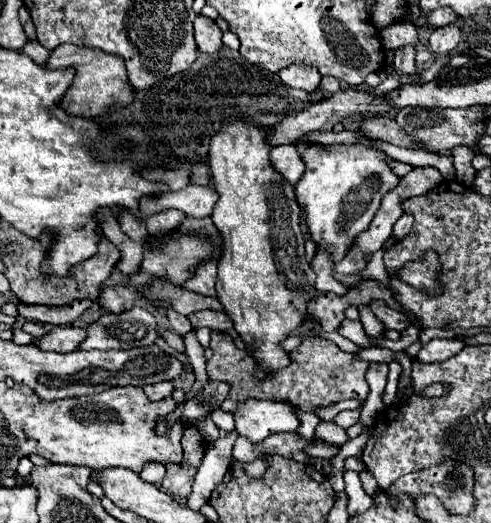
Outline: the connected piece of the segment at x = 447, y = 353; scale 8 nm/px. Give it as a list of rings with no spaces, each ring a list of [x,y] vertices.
[[[436,338],[420,350],[418,360],[420,362],[444,362],[452,358],[454,354],[458,354],[462,348],[464,348],[464,342],[458,338]]]

